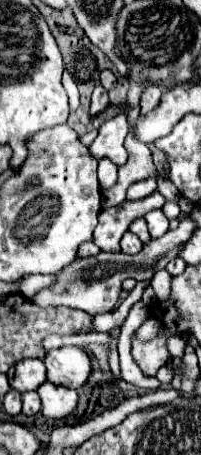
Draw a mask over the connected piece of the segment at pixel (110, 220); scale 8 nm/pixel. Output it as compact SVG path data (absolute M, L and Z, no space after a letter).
M154 191L152 195L138 199L138 201L124 201L122 205L104 209L98 219L98 227L94 229L94 243L102 251L122 251L120 249L120 237L126 233L130 223L138 217L144 217L146 213L154 209L162 209L164 195L160 191Z

